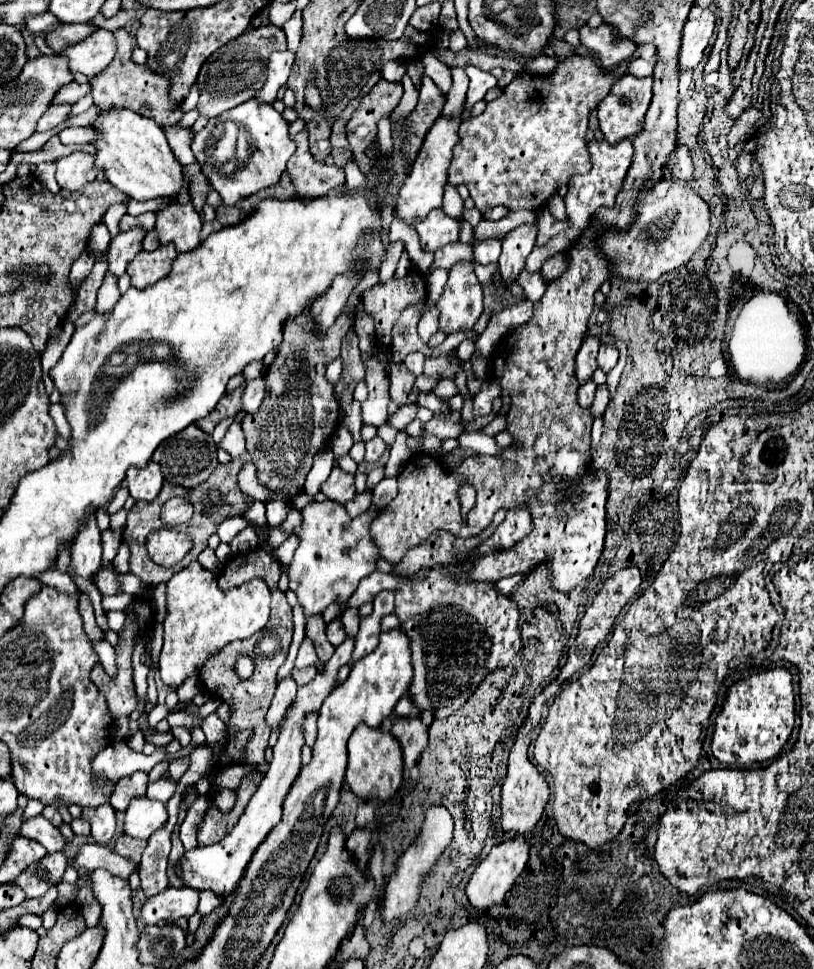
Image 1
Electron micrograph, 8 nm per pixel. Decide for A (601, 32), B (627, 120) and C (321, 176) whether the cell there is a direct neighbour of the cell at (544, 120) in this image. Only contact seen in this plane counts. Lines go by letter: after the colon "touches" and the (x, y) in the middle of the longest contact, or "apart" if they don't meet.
A: touches (598, 61)
B: touches (609, 90)
C: apart

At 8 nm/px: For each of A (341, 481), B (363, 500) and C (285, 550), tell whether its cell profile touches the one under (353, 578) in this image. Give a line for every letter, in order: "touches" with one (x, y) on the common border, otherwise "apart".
A: touches (335, 501)
B: touches (352, 516)
C: touches (295, 548)

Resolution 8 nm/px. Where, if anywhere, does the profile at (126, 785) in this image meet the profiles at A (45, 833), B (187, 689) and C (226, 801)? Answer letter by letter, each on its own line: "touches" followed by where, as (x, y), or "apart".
A: apart
B: apart
C: apart

